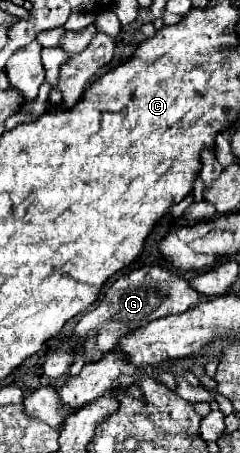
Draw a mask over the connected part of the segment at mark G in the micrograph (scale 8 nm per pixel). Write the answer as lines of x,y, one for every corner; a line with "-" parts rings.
158,265
134,269
134,271
118,277
114,281
114,285
110,289
106,289
104,299
98,303
98,307
88,311
78,321
74,333
64,341
62,349
46,355
42,371
50,381
62,381
68,375
68,369
72,367
72,363
78,355
76,347
84,347
82,357
88,363
96,363
106,353
110,353
120,343
120,339
126,337
130,331
146,325
154,319
188,311
198,301
200,301
198,291
194,291
184,277
172,273
164,267
158,267

